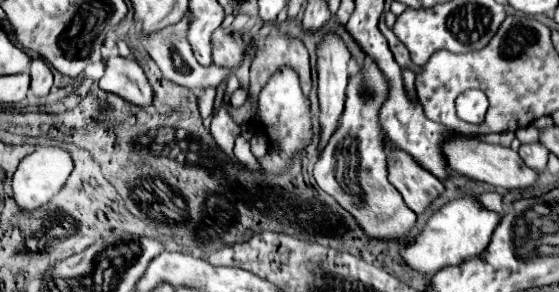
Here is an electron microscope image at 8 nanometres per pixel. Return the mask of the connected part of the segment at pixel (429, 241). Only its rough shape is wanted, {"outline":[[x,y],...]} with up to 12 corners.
{"outline":[[472,196],[428,218],[400,256],[432,276],[478,256],[500,214]]}

